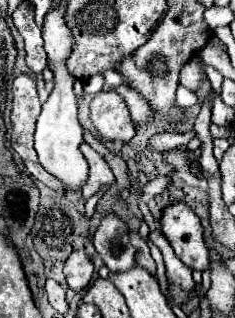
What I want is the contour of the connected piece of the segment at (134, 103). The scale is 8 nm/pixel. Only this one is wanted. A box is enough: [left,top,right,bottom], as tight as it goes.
[109,85,151,123]

